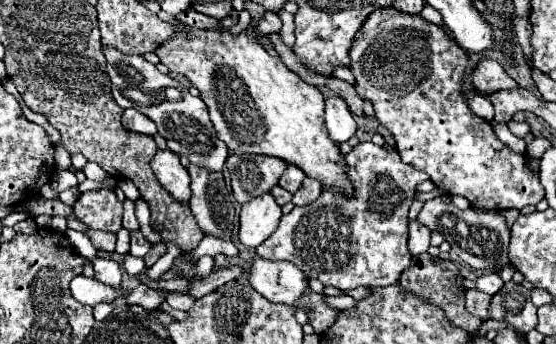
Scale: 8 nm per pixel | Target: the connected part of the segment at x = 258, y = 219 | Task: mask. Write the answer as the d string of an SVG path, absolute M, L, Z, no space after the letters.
M263 193L241 207L239 239L247 247L261 245L279 225L281 207L273 201L271 193Z

